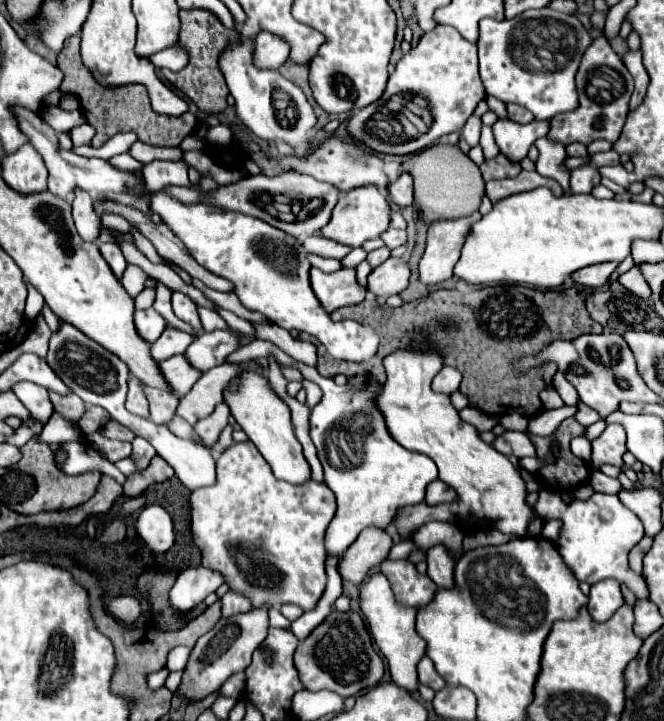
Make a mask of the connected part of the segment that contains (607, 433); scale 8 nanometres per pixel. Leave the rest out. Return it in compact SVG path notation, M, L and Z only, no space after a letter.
M611 423L592 442L592 464L598 468L602 462L622 466L622 456L627 452L626 433L622 425Z

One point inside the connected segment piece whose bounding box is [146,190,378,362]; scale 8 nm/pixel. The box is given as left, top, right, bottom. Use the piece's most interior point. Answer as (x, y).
(270, 269)

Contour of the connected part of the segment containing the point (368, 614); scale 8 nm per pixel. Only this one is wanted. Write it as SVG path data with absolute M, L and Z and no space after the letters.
M372 572L362 584L360 584L360 612L364 614L366 622L368 622L368 632L372 634L372 640L378 644L380 652L384 654L384 658L388 660L388 668L392 674L392 680L412 692L418 688L418 674L416 674L416 664L420 662L420 658L426 654L426 642L424 638L418 636L416 632L416 614L418 608L412 606L404 606L396 600L392 586L388 582L388 578L380 572Z

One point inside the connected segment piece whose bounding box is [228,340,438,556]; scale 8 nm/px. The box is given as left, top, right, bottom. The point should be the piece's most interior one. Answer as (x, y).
(371, 475)

